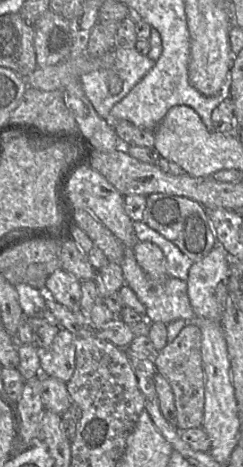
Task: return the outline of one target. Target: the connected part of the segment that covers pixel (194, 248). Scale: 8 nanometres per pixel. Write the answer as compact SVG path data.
M154 193L146 196L142 222L174 243L193 262L205 257L217 244L206 209L197 201L172 194Z

